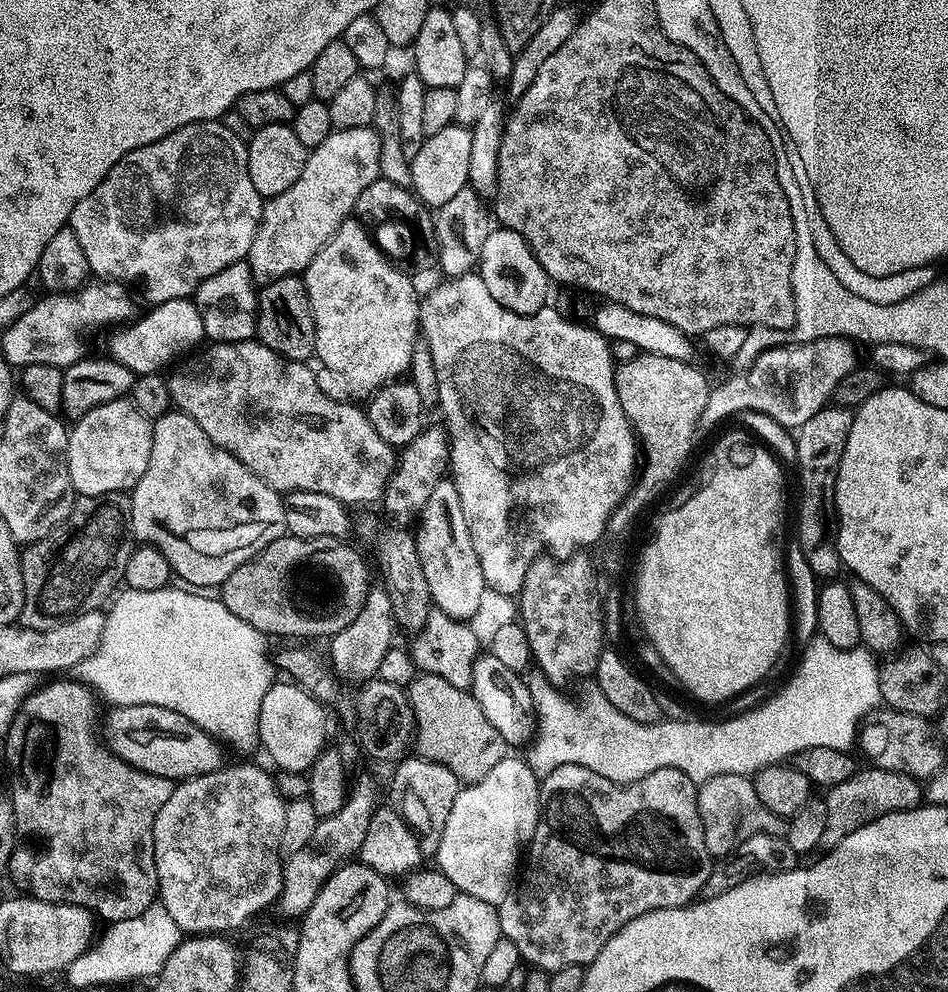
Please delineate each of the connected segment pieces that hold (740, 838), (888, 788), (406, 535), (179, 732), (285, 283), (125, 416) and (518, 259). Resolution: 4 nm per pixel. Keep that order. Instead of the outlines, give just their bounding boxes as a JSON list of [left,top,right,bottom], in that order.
[[696,774,788,858],[820,766,922,850],[354,516,434,634],[102,704,221,782],[256,275,316,362],[68,398,153,496],[478,227,550,316]]

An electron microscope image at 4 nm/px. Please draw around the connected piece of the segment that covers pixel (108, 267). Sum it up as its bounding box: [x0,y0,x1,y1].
[70,120,265,306]

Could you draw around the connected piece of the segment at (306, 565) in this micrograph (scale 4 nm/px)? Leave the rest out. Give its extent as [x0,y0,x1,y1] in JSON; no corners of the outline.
[218,534,370,638]

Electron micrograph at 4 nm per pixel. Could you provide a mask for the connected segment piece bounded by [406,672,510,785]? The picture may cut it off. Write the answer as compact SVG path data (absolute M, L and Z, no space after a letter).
M426 672L417 675L406 691L416 719L415 751L425 760L446 766L446 770L465 785L486 778L486 774L490 774L490 770L509 755L510 746L502 734L494 730L486 714L482 714L482 706L478 706L469 689L450 686L446 678Z

